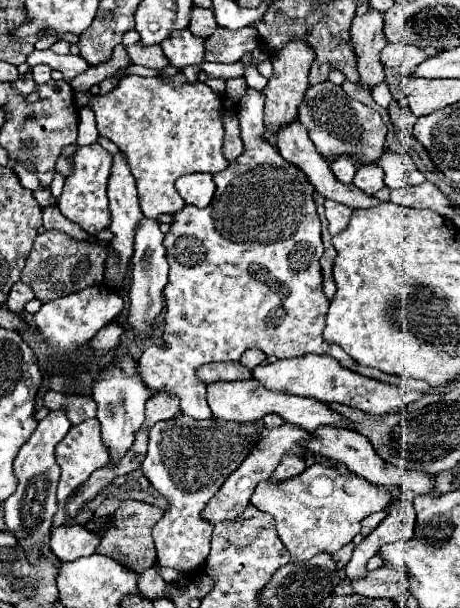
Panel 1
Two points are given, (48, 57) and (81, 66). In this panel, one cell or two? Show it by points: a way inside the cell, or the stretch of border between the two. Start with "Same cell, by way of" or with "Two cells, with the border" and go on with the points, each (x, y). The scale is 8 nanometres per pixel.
Same cell, by way of (64, 60)

